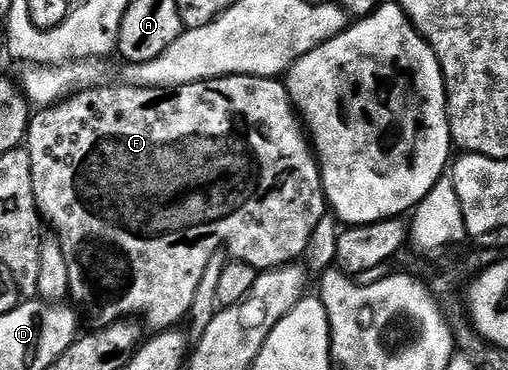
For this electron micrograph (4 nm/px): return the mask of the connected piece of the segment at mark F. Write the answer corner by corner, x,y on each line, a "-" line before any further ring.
228,75
212,82
188,83
178,87
137,87
124,81
88,87
51,107
40,108
29,120
29,134
25,136
23,147
31,157
31,181
42,220
48,226
49,223
53,226
52,234
65,248
69,295
74,304
82,303
89,307
85,315
93,322
94,328
106,327
120,319
141,317
141,314
145,314
143,323
148,330
150,327
150,332
176,328
180,324
177,322
180,319
182,322
188,316
195,291
217,249
226,247
234,260
247,262
256,267
258,272
283,267
287,263
298,262
304,256
311,241
311,233
315,233
315,225
319,225
327,213
321,165
303,130
293,100
289,98
289,88
280,78

